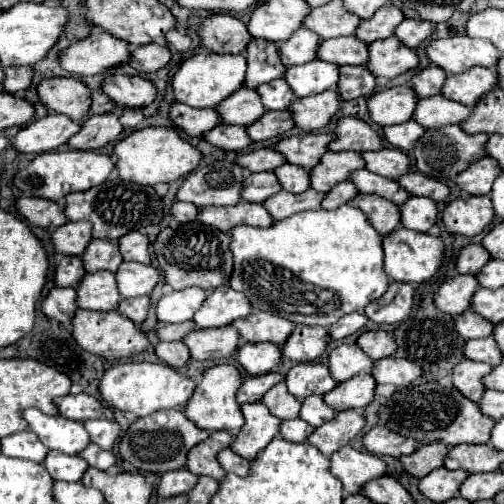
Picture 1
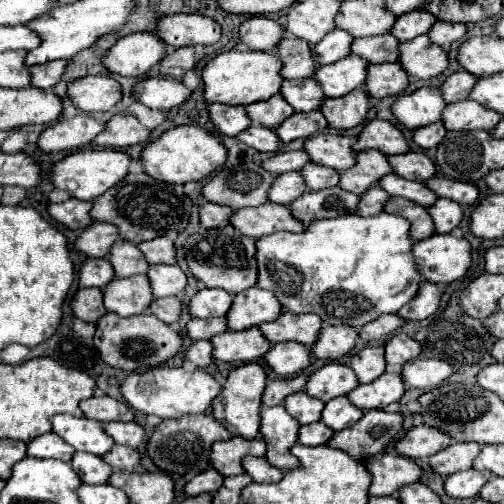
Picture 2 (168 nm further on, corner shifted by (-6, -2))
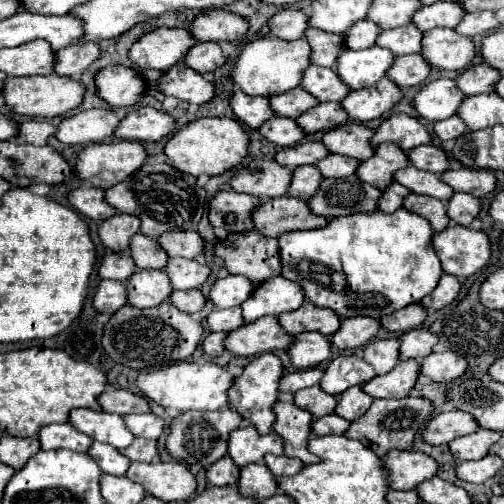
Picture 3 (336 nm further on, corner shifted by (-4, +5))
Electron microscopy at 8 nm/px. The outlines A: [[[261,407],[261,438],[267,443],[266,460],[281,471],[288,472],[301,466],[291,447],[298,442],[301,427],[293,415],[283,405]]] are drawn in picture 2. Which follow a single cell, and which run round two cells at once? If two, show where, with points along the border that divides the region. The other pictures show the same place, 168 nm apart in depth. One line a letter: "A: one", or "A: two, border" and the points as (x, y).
A: one

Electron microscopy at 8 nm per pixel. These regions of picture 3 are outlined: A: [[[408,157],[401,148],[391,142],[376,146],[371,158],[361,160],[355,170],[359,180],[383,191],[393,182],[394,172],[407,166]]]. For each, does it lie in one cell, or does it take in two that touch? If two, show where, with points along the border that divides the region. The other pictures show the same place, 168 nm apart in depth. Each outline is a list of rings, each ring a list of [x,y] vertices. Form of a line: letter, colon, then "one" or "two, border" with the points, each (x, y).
A: one

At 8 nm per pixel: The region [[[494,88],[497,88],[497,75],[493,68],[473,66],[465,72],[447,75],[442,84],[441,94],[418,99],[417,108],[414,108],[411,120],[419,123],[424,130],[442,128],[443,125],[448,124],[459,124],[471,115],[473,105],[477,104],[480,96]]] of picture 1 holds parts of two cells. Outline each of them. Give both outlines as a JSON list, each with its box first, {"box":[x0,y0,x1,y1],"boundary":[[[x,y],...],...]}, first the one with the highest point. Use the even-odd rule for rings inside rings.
[{"box":[441,66,497,108],"boundary":[[[473,66],[465,72],[447,75],[442,84],[441,94],[447,100],[473,108],[483,93],[494,88],[497,88],[495,69]]]},{"box":[411,94,472,130],"boundary":[[[437,94],[419,98],[411,120],[419,123],[424,130],[437,129],[443,125],[464,122],[471,112],[472,108]]]}]

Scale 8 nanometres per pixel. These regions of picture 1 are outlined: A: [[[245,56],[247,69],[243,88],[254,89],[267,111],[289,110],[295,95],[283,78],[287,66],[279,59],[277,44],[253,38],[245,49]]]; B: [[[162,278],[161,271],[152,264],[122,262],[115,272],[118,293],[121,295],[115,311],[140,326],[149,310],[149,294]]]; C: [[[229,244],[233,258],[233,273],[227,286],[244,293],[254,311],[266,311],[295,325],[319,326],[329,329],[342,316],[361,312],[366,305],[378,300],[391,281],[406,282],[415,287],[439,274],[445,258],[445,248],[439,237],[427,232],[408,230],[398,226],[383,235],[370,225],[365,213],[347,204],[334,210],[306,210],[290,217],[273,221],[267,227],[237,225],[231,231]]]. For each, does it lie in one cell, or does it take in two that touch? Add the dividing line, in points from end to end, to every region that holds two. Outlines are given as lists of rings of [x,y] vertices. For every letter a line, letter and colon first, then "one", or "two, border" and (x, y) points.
A: two, border (282, 78), (274, 78), (268, 82), (261, 83), (254, 89)
B: two, border (148, 296), (139, 295), (121, 298)
C: two, border (383, 235), (380, 243), (382, 248), (382, 267), (385, 274), (391, 280)

